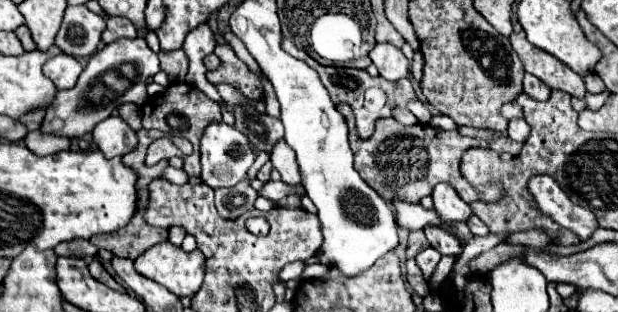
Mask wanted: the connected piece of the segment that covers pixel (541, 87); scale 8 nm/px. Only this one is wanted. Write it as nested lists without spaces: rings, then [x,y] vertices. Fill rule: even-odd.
[[[526,73],[526,77],[524,77],[524,93],[526,93],[528,97],[532,97],[532,99],[536,99],[536,101],[548,101],[550,91],[552,91],[552,89],[548,89],[548,85],[544,85],[538,77]]]

